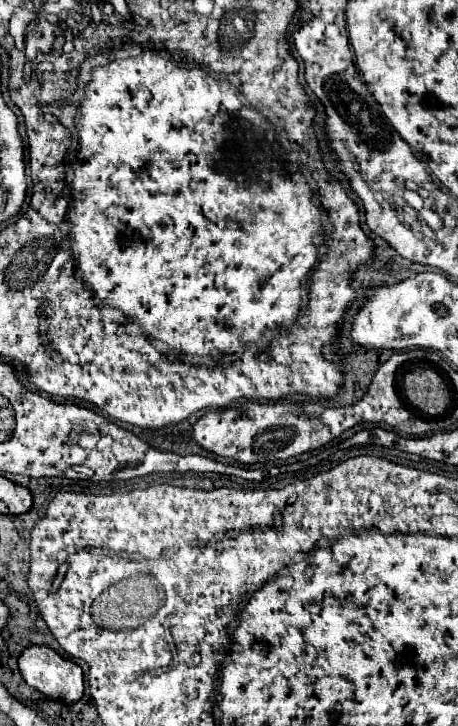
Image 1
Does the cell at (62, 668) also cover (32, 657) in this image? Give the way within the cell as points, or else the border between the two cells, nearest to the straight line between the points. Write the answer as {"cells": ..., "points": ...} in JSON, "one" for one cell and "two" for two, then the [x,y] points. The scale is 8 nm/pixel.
{"cells":"one","points":[[39,663]]}

